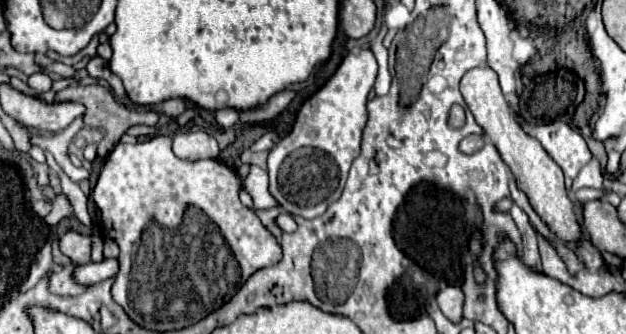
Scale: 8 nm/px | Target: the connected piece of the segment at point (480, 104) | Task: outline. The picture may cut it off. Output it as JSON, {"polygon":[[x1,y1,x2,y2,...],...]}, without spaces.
{"polygon":[[477,67,477,69,467,71,465,77,461,79,461,93,463,93,463,99,465,99,467,107,471,109,475,121,481,125,485,135,491,139,491,143,499,151,501,159,511,169,511,173,513,173,513,177,517,181,517,187,527,195,531,207,541,217,541,221,561,241,565,241,565,243,581,241,583,231,581,231,581,225,579,225,579,221,575,217,573,203,571,203,571,199,567,195,567,189,563,185,561,167,547,155,547,151,543,151,543,145,537,139,529,137,521,129,521,125,515,121,515,117,511,115,503,93,501,93,501,87,499,87,495,71,491,67]]}

